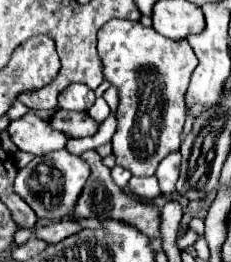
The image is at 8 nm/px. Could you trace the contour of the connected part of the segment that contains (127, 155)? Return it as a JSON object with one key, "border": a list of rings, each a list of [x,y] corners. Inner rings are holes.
{"border":[[[109,20],[101,30],[99,30],[99,44],[97,44],[97,50],[99,50],[99,58],[103,62],[103,76],[107,82],[111,82],[113,86],[117,86],[119,90],[119,108],[117,108],[117,132],[111,140],[113,144],[113,154],[117,158],[117,164],[127,168],[133,176],[153,176],[159,162],[171,154],[171,152],[177,152],[179,150],[179,144],[181,144],[181,130],[183,130],[183,124],[185,124],[185,100],[183,100],[183,94],[187,90],[187,84],[189,84],[189,78],[191,78],[191,72],[195,70],[197,66],[197,56],[193,52],[193,48],[189,46],[187,40],[167,40],[167,36],[155,32],[151,26],[143,26],[139,20],[133,22],[133,20]]]}

